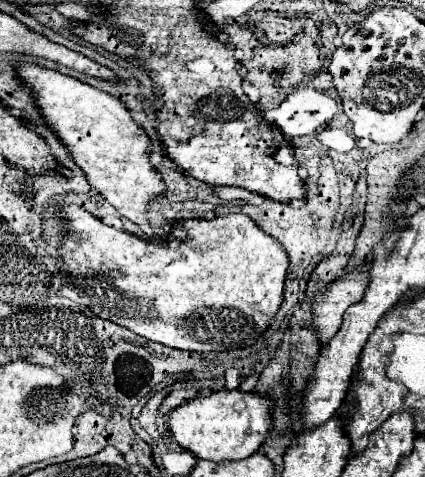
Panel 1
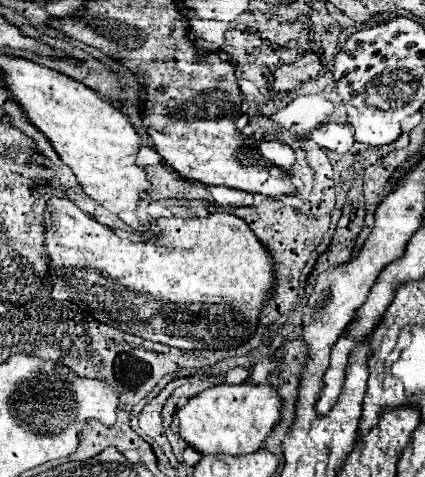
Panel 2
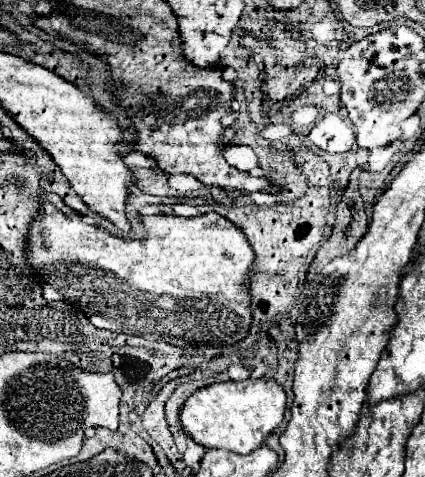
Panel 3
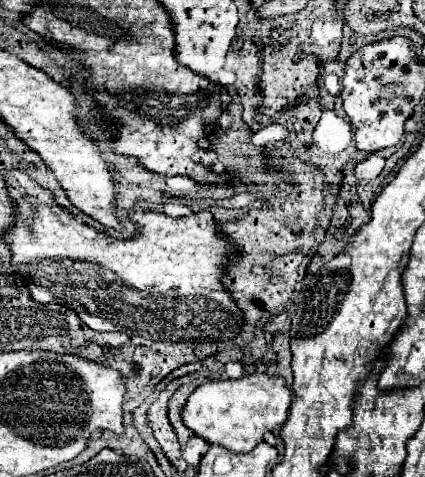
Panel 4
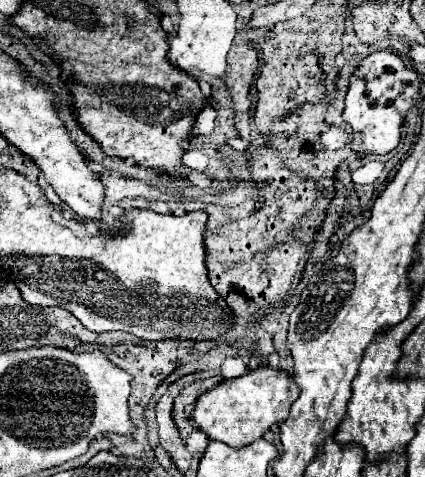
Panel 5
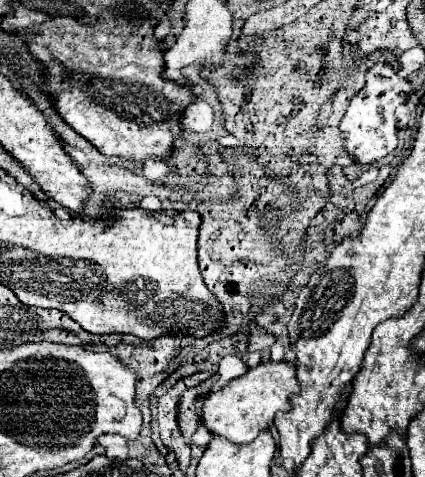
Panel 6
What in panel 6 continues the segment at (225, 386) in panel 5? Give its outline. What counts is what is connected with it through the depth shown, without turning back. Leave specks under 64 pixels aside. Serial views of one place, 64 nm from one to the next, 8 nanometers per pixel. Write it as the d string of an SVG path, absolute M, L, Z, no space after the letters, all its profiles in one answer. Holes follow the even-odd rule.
M264 360L256 368L250 368L246 374L242 374L240 378L228 382L222 390L212 392L204 400L202 418L210 432L226 436L236 444L246 444L252 442L262 430L272 426L276 412L288 412L290 396L296 394L298 390L300 384L296 380L296 368L292 362Z

